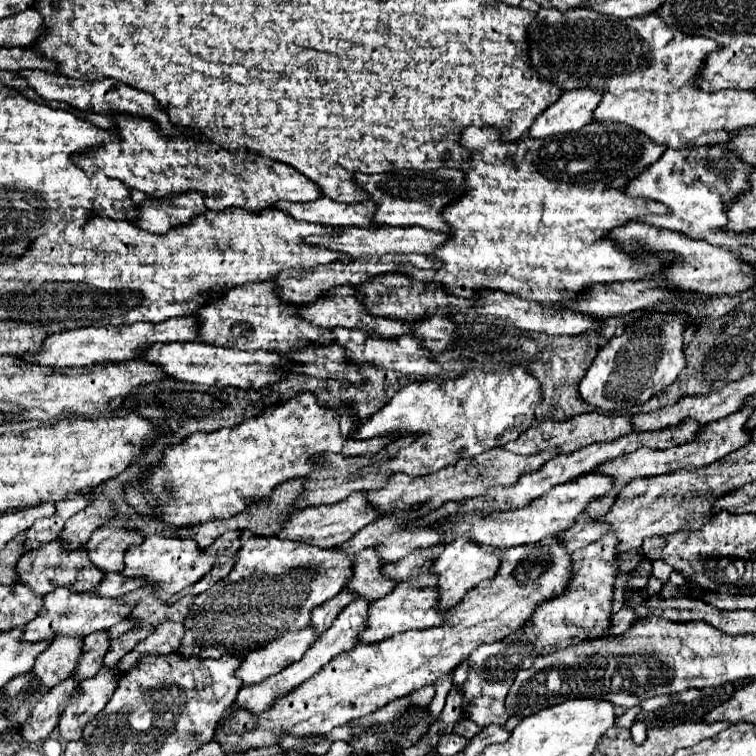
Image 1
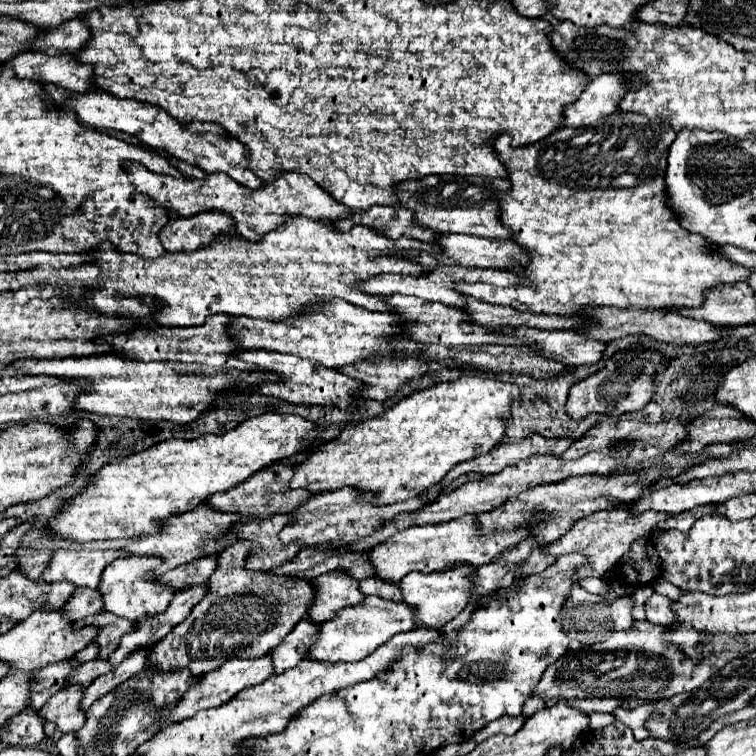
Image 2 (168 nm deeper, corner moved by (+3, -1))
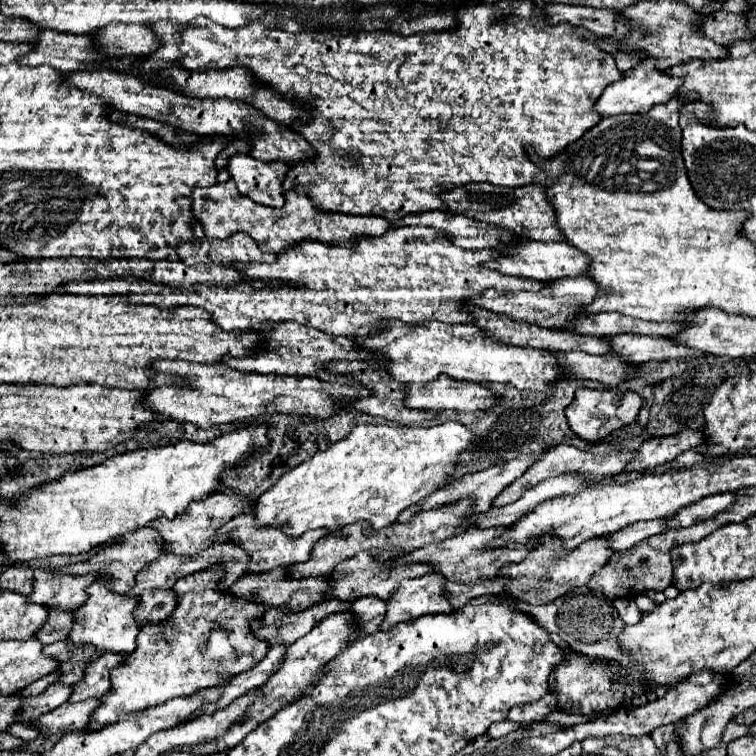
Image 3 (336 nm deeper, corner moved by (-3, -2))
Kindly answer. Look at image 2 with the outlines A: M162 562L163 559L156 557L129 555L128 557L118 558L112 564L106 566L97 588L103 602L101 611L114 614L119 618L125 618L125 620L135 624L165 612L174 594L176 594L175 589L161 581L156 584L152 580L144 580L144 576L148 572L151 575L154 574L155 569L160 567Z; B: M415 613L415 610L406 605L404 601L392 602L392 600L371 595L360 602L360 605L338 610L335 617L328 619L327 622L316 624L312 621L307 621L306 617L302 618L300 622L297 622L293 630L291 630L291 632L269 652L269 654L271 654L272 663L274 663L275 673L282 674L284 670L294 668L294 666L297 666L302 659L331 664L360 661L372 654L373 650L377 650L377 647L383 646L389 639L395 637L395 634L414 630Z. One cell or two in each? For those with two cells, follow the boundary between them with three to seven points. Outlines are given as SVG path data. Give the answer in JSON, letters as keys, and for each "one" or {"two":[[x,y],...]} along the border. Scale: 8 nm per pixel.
{"A":"one","B":{"two":[[319,624],[317,626],[317,636],[305,652],[305,658]]}}

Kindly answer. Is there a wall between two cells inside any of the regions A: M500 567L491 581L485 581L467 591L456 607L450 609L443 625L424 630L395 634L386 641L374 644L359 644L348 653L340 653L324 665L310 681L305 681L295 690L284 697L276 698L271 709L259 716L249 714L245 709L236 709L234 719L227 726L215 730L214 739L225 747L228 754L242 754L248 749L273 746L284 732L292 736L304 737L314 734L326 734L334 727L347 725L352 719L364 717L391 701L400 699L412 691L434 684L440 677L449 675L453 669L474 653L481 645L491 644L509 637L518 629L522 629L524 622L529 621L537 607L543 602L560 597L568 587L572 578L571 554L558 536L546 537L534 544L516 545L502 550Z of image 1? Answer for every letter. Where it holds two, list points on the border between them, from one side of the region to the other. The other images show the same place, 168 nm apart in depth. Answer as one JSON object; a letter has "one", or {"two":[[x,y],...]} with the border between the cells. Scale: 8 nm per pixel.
{"A":"one"}

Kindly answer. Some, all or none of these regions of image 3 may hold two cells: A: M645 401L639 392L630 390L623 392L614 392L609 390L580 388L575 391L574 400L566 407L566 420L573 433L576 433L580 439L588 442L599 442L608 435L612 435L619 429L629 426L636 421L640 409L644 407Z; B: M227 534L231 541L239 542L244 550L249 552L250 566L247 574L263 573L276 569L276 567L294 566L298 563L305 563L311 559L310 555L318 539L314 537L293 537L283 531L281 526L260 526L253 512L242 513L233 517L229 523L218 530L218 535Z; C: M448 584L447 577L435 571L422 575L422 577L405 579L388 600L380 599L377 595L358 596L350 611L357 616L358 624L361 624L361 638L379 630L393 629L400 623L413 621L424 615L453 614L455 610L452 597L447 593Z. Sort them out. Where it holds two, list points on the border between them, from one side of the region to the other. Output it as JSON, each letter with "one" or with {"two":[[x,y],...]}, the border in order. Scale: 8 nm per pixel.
{"A":"one","B":"one","C":{"two":[[387,600],[385,617],[379,625],[379,629]]}}

